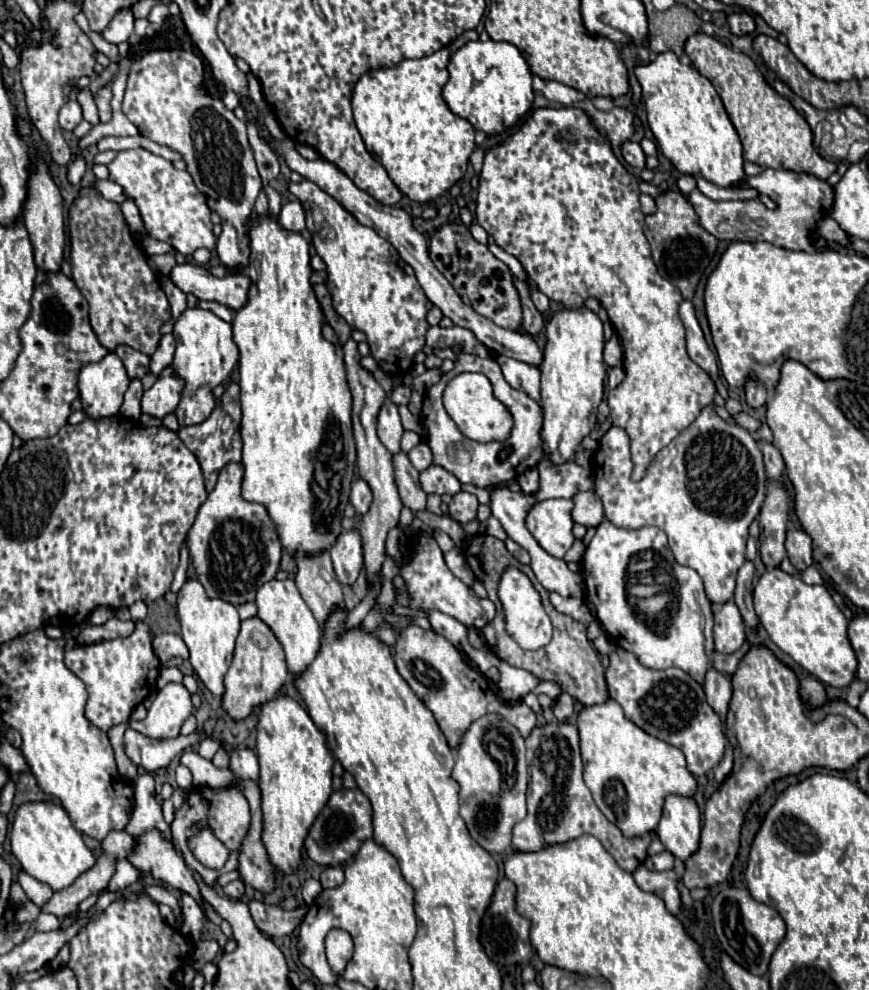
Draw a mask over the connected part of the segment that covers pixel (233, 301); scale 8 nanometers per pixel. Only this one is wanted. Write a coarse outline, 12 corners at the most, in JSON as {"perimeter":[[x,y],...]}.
{"perimeter":[[175,265],[169,277],[183,293],[235,311],[247,303],[251,279],[217,279],[205,267]]}

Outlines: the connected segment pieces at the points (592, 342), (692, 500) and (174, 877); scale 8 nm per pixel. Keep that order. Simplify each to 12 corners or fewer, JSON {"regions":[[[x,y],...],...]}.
{"regions":[[[547,321],[543,453],[567,463],[597,425],[603,325]],[[707,405],[631,481],[601,437],[595,493],[661,527],[711,603],[731,601],[767,483],[751,433]],[[159,831],[139,835],[129,863],[205,901],[185,861]]]}

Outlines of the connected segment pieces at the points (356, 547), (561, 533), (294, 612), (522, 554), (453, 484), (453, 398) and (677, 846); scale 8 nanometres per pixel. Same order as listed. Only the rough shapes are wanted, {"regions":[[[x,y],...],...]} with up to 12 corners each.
{"regions":[[[359,531],[343,533],[331,549],[341,585],[363,569]],[[547,499],[527,515],[537,543],[563,559],[575,543],[571,499]],[[295,583],[257,591],[269,625],[297,679],[319,655],[323,629]],[[505,539],[507,551],[523,565],[529,565],[529,555],[515,541]],[[437,465],[427,467],[421,477],[425,493],[461,491],[455,475]],[[459,373],[443,403],[473,441],[503,441],[511,415],[483,373]],[[667,797],[657,835],[687,861],[699,849],[701,815],[689,797]]]}

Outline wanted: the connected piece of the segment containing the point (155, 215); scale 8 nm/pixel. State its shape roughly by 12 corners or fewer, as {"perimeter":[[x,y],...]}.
{"perimeter":[[141,147],[109,181],[153,239],[215,249],[211,207],[187,171]]}

